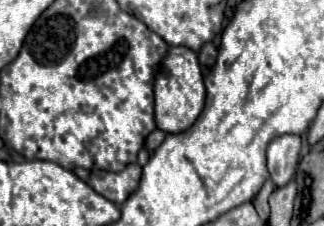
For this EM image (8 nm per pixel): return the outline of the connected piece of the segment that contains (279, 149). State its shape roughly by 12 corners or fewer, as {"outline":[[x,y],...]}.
{"outline":[[283,134],[267,148],[275,186],[285,186],[297,168],[301,136]]}

